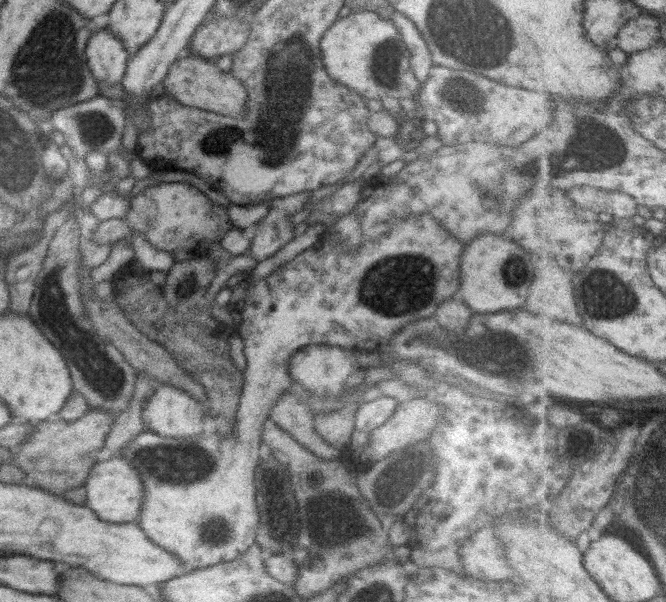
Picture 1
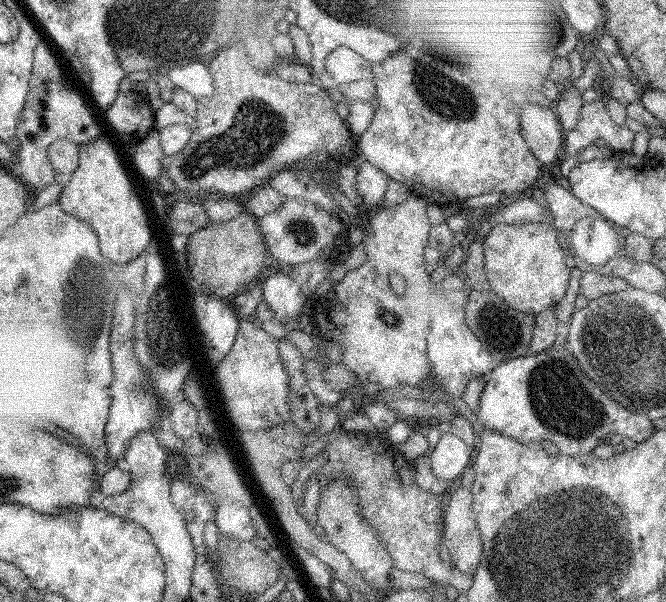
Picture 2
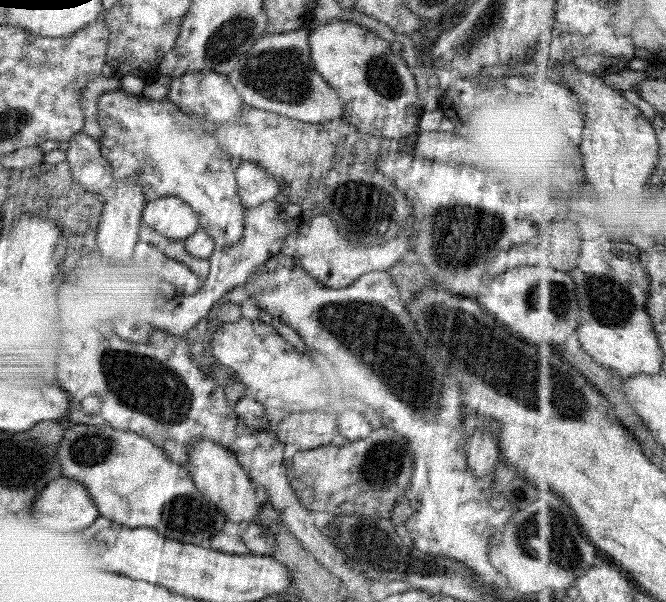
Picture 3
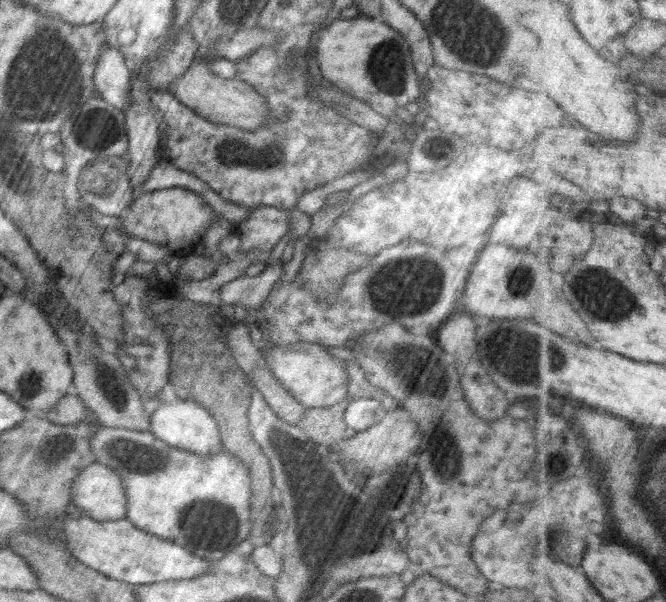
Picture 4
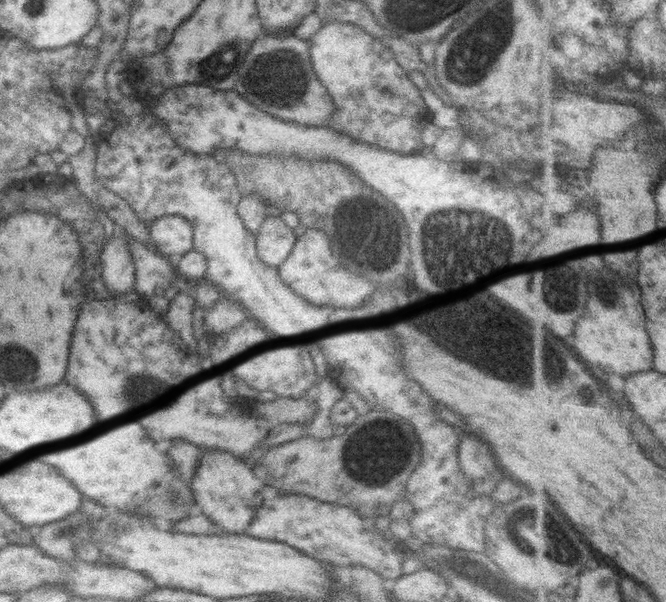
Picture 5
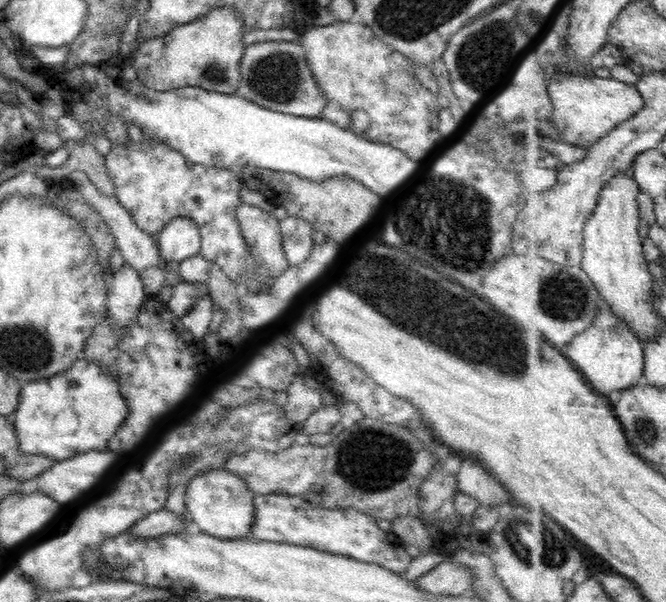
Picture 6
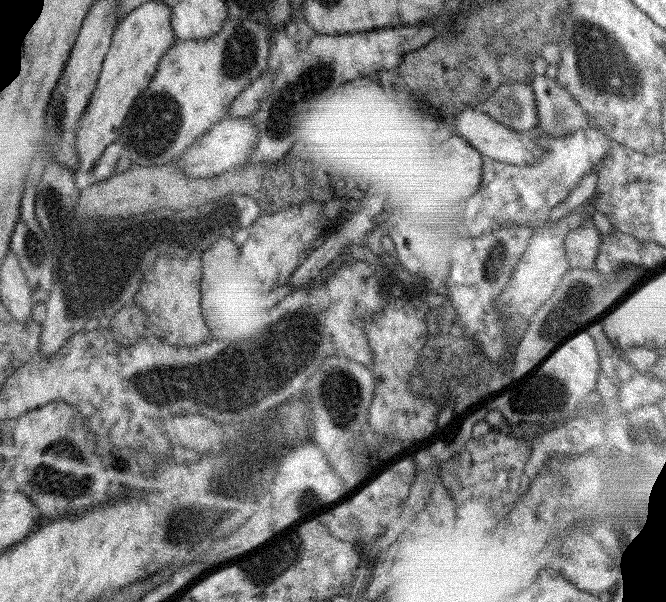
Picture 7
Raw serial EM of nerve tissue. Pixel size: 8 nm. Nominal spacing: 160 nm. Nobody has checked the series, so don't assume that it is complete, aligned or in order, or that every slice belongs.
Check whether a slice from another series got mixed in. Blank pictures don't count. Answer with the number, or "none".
2

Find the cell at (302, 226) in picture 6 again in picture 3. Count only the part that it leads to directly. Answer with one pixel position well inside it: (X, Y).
(264, 230)

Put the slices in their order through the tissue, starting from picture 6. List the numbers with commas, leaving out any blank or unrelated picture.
6, 5, 3, 7, 4, 1

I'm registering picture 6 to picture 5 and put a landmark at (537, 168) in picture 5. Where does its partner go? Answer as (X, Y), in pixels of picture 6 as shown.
(521, 144)

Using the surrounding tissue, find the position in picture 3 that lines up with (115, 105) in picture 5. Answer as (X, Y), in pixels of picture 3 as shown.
(111, 94)

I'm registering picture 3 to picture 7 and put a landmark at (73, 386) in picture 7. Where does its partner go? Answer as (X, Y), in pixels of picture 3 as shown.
(466, 544)

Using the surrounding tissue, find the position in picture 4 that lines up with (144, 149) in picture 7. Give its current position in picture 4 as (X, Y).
(223, 522)

